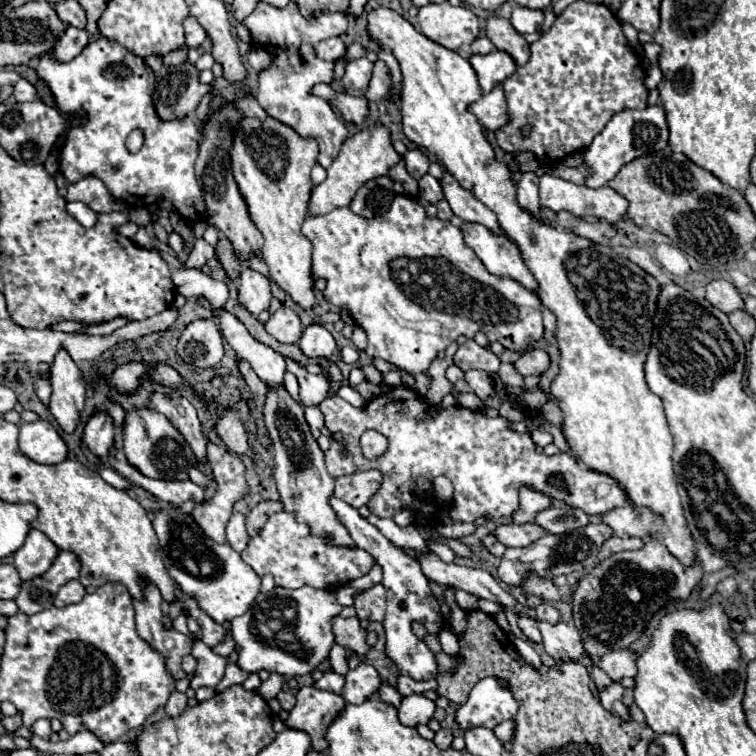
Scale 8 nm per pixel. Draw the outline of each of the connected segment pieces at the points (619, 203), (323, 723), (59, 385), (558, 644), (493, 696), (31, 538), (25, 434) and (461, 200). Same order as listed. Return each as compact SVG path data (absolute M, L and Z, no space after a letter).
M544 173L540 177L540 205L548 207L552 211L568 211L568 213L578 215L578 217L590 215L590 217L596 217L596 219L610 223L610 225L622 221L626 217L626 211L628 211L628 201L624 197L620 197L608 185L598 187L598 189L590 189L590 187L584 187L584 185L574 185L570 181L554 177L550 173Z
M302 687L296 693L296 705L286 719L286 725L306 731L312 737L312 749L326 751L326 729L344 705L346 701L336 693L316 687Z
M60 349L52 363L52 395L50 395L50 411L60 423L60 427L68 433L76 429L80 411L84 407L84 375L80 367L68 357L66 349Z
M538 621L538 627L544 637L544 649L548 655L552 655L556 661L580 661L586 655L584 641L580 641L580 635L574 627L566 623L542 623Z
M486 677L479 681L479 688L471 690L471 698L466 707L460 707L456 721L462 729L468 727L494 727L500 721L512 719L518 711L518 701L512 697L510 689L504 689L496 677Z
M32 529L26 537L26 543L14 553L14 565L22 581L30 581L32 577L40 577L48 571L52 561L56 559L60 549L48 541L44 533Z
M34 421L20 425L20 451L36 463L62 463L68 459L68 447L60 433L48 421Z
M444 173L442 189L444 189L444 197L450 203L454 215L460 215L462 221L466 221L466 223L480 223L490 233L504 235L504 231L500 229L500 223L496 221L496 213L492 213L484 203L480 203L474 197L474 193L464 189L450 173Z

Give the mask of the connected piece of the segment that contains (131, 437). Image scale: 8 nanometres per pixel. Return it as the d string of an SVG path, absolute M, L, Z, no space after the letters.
M134 407L126 413L124 421L124 453L126 459L140 469L146 477L154 479L188 479L188 469L194 465L194 453L184 441L182 433L164 417L148 407Z

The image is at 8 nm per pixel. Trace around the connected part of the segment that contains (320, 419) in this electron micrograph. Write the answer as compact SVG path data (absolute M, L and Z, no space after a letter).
M308 407L308 409L306 409L306 421L308 421L308 425L310 425L310 431L312 431L314 439L318 439L318 437L320 437L320 435L318 435L318 429L324 427L324 413L320 413L318 407Z

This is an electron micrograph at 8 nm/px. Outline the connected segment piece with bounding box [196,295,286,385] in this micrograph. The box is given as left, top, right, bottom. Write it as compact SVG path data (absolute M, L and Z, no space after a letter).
M202 295L196 297L196 303L204 309L212 311L224 339L238 353L238 357L246 359L252 365L252 369L256 371L256 375L264 383L282 385L282 377L284 377L284 371L286 371L286 359L280 353L276 353L274 349L256 341L236 315L228 313L226 309L214 309L212 303L206 297L202 297Z

